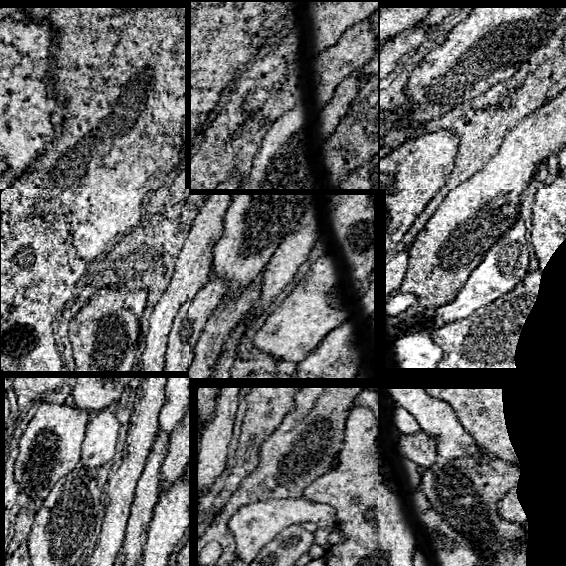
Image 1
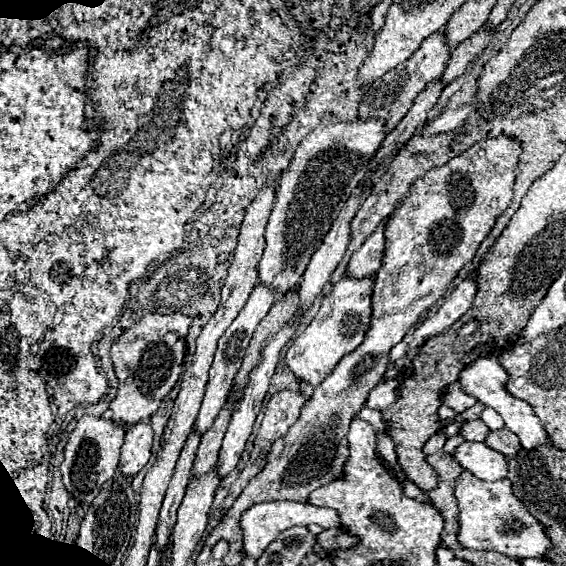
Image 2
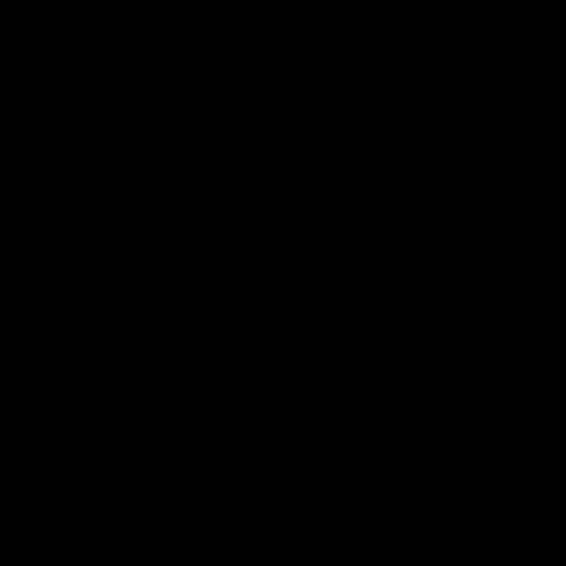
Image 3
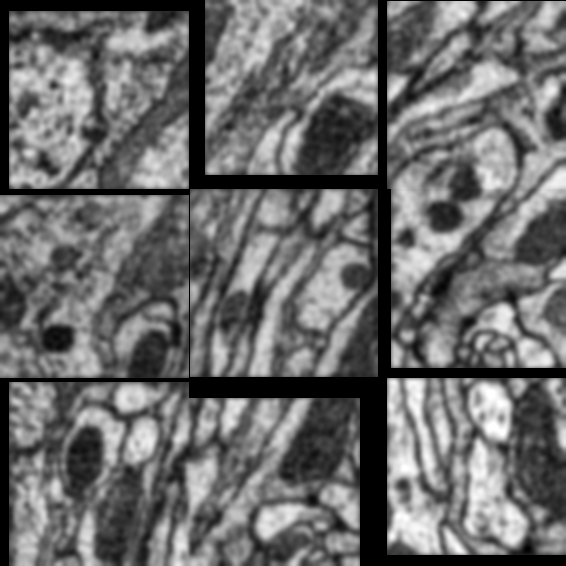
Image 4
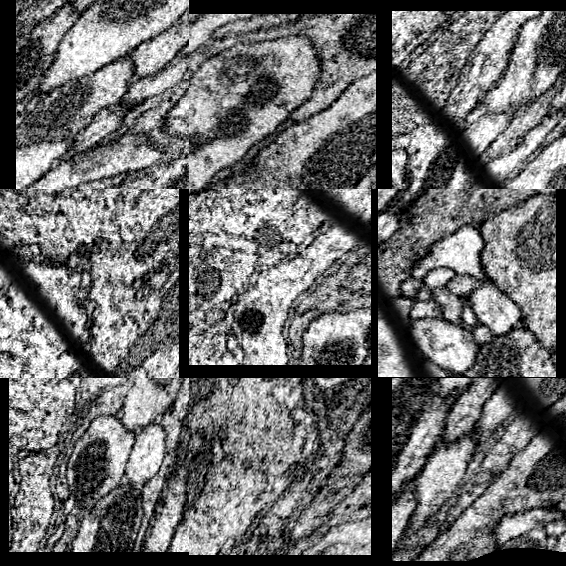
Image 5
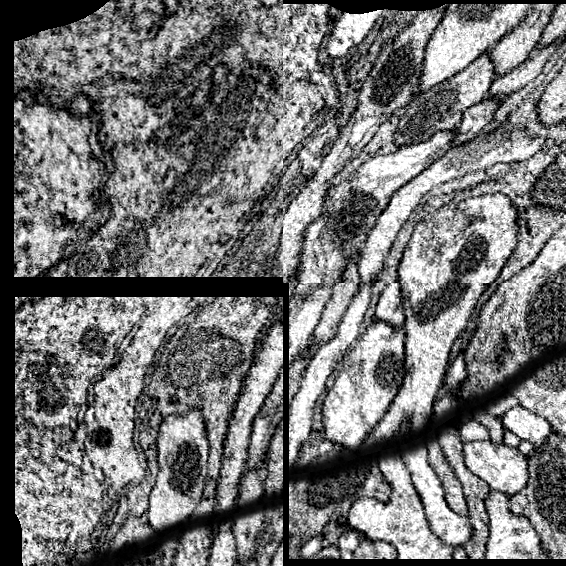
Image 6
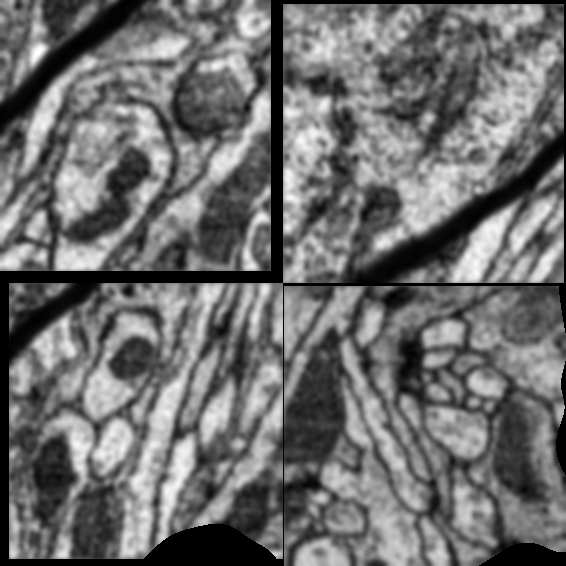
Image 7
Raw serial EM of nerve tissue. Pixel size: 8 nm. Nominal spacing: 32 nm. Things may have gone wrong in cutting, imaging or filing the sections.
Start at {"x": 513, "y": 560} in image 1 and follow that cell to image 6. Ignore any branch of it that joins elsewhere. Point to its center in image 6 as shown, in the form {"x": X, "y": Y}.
{"x": 565, "y": 505}

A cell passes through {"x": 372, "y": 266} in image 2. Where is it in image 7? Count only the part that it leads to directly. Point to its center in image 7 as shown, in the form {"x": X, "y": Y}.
{"x": 38, "y": 229}

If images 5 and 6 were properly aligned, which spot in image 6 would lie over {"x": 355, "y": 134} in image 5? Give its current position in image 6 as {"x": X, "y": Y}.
{"x": 558, "y": 282}

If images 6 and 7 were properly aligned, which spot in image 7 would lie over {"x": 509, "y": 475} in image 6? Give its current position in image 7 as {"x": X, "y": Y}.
{"x": 469, "y": 438}

